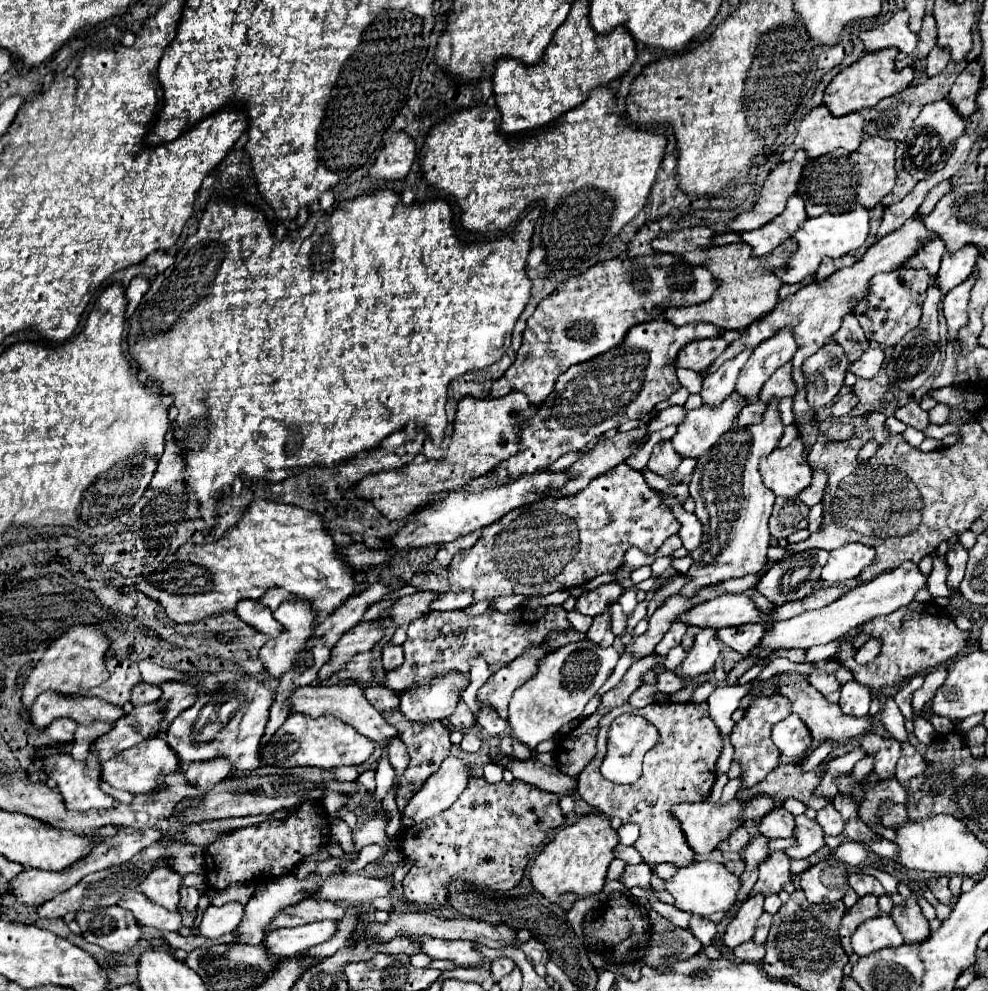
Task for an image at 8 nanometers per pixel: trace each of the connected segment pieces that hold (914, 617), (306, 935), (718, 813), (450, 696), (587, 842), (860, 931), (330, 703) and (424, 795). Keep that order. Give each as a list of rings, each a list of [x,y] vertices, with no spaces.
[[[913,602],[909,609],[902,607],[890,615],[877,617],[861,624],[859,634],[869,634],[871,638],[881,640],[881,652],[875,656],[875,660],[871,660],[869,664],[855,662],[855,654],[857,654],[857,648],[853,646],[855,636],[841,638],[839,640],[841,650],[833,658],[837,664],[849,668],[857,682],[867,684],[873,690],[897,688],[899,684],[907,682],[915,674],[949,664],[949,660],[953,660],[957,654],[961,654],[969,646],[967,630],[959,630],[955,622],[943,610],[937,610],[931,604],[919,604],[919,602]]]
[[[317,922],[317,924],[305,924],[299,928],[277,928],[271,930],[265,936],[265,948],[273,956],[295,956],[299,952],[309,950],[311,946],[317,946],[325,940],[329,940],[337,930],[337,922]]]
[[[757,794],[757,796],[753,796],[751,800],[745,800],[745,802],[733,798],[733,800],[725,802],[725,804],[717,804],[717,802],[709,802],[709,800],[705,800],[705,802],[691,802],[691,804],[679,804],[679,806],[673,808],[673,812],[675,812],[675,816],[681,822],[683,834],[687,836],[687,842],[691,844],[691,848],[697,854],[709,854],[723,840],[727,840],[731,832],[735,832],[747,820],[763,818],[767,812],[771,812],[775,808],[775,804],[777,804],[775,796]]]
[[[445,674],[431,684],[407,688],[401,696],[399,710],[409,722],[427,724],[447,718],[457,702],[459,690],[469,684],[469,678],[463,674]]]
[[[601,812],[577,816],[575,822],[571,826],[561,828],[555,834],[555,838],[535,858],[531,866],[533,888],[551,902],[557,902],[557,898],[565,892],[573,892],[579,898],[601,892],[605,884],[607,866],[613,860],[613,848],[617,844],[619,844],[619,834],[611,826],[609,816]]]
[[[891,916],[869,918],[863,924],[859,924],[855,934],[851,936],[853,952],[859,956],[867,956],[885,946],[901,946],[901,944],[903,944],[901,932]]]
[[[311,684],[311,686],[299,686],[291,692],[289,700],[289,710],[291,714],[295,712],[301,712],[301,714],[307,714],[307,716],[335,716],[339,720],[343,720],[345,724],[353,726],[357,732],[361,732],[363,736],[367,736],[369,740],[377,742],[383,746],[387,746],[387,738],[391,736],[397,736],[395,728],[391,728],[391,724],[387,724],[383,720],[383,716],[371,708],[371,704],[367,702],[367,698],[363,696],[363,690],[359,686],[317,686],[317,684]]]
[[[453,756],[445,758],[439,770],[431,774],[423,782],[421,790],[409,800],[401,818],[401,830],[407,828],[407,824],[427,820],[449,808],[467,788],[469,780],[471,780],[471,768],[467,766],[465,760]]]

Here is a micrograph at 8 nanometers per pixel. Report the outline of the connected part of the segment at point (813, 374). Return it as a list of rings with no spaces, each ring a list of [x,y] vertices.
[[[835,340],[827,342],[819,352],[803,362],[807,402],[813,414],[817,414],[821,406],[829,406],[835,400],[843,386],[847,364],[845,352],[839,344],[835,344]]]

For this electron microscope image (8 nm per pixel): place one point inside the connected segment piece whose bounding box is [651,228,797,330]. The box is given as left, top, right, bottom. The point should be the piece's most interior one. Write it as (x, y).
(749, 290)

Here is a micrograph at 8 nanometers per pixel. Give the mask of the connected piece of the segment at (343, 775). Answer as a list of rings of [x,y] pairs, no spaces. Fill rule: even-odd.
[[[353,766],[337,767],[333,768],[331,771],[333,778],[338,782],[353,781],[358,778],[356,768]]]

